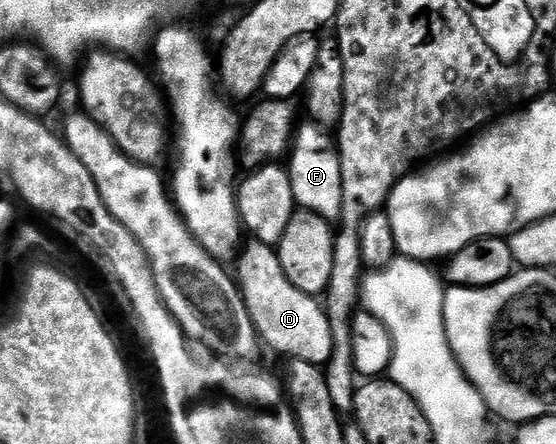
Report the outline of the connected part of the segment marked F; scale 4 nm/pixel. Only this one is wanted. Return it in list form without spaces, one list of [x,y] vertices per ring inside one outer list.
[[[314,124],[309,125],[303,130],[301,127],[288,154],[288,171],[292,192],[295,194],[295,203],[301,209],[316,212],[327,222],[334,224],[342,214],[342,205],[347,205],[348,202],[342,187],[342,169],[338,159],[338,147],[335,139],[325,129]]]

